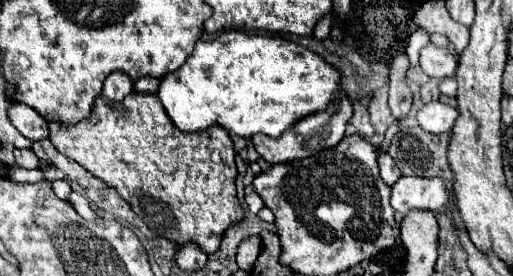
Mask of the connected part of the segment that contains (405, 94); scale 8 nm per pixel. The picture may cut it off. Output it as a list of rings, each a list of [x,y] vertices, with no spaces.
[[[399,51],[389,65],[389,107],[395,119],[405,117],[413,105],[413,93],[407,87],[409,57],[405,51]]]

